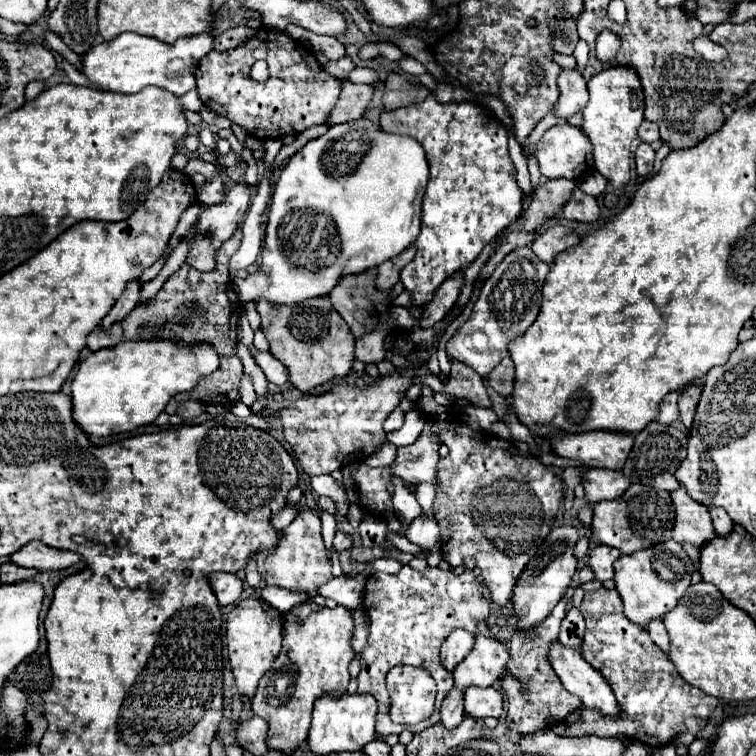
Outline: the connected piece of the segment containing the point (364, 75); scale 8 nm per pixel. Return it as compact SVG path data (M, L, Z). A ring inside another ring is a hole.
M356 67L348 75L353 83L373 84L376 81L377 73L369 68Z

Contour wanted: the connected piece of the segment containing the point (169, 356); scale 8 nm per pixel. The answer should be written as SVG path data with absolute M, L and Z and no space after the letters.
M125 341L109 349L91 353L81 361L77 375L71 381L71 401L73 401L73 421L87 433L95 437L109 437L125 431L133 431L141 425L149 425L165 409L167 401L183 391L191 391L197 381L219 367L219 357L209 343L181 345L175 341Z

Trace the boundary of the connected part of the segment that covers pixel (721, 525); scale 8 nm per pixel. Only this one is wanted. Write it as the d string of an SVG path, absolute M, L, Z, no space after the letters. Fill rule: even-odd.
M715 507L715 509L709 509L709 513L711 513L713 527L715 527L715 531L717 531L719 537L725 537L727 533L731 533L731 529L733 529L733 521L731 521L731 517L729 517L723 509Z

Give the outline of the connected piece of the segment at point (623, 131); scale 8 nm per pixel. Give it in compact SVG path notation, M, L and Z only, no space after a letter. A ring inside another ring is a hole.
M613 67L599 71L589 81L589 103L581 111L581 131L593 145L595 169L617 189L625 187L631 177L631 141L637 137L637 129L643 121L645 95L635 69Z

